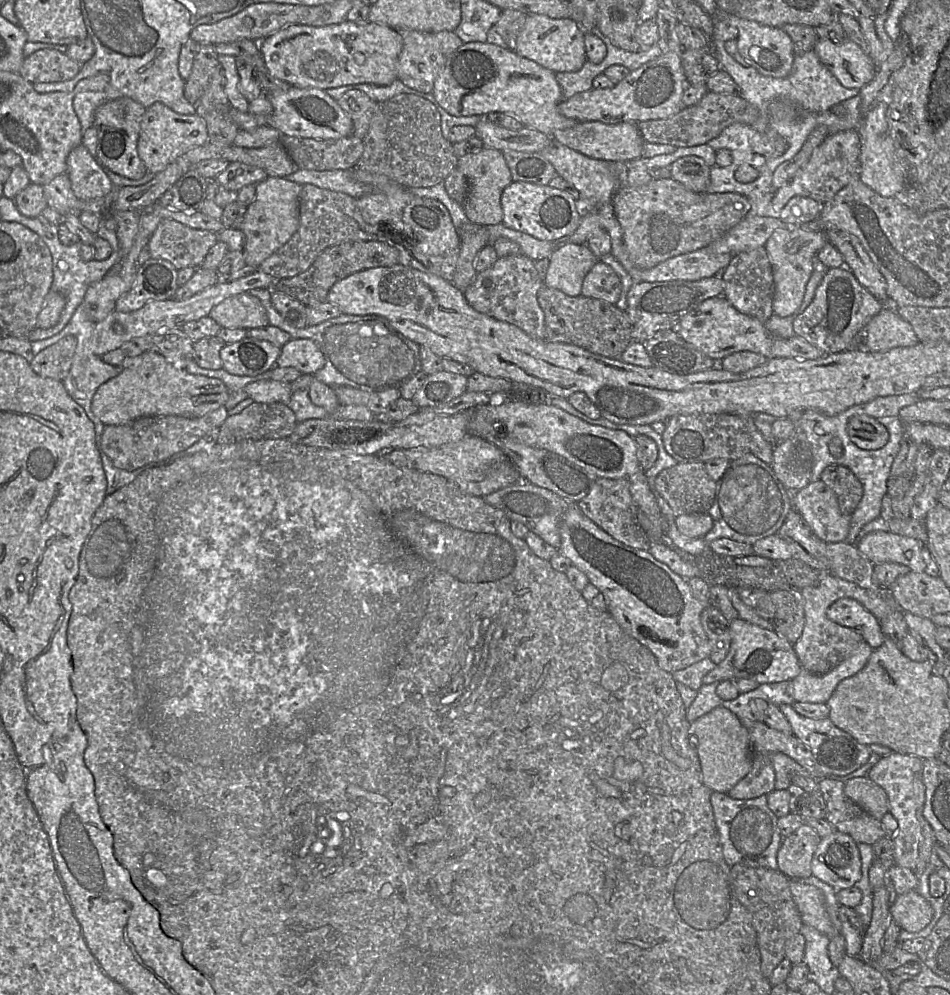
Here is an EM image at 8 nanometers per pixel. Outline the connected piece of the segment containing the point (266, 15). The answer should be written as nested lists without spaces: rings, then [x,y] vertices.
[[[275,2],[252,4],[231,17],[222,19],[213,24],[202,24],[195,27],[190,33],[190,38],[196,41],[197,43],[199,43],[200,45],[207,45],[207,44],[216,45],[219,43],[229,43],[241,39],[249,39],[260,42],[266,37],[273,34],[274,32],[277,32],[278,30],[284,28],[285,26],[291,24],[308,25],[302,23],[302,20],[305,17],[307,17],[307,15],[309,15],[309,9],[310,6],[281,4]]]

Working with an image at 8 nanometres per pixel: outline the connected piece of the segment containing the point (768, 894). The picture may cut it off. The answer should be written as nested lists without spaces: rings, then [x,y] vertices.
[[[736,864],[731,867],[731,878],[739,902],[750,912],[757,934],[761,956],[761,972],[770,979],[774,969],[785,958],[785,944],[803,925],[793,899],[789,878],[779,869],[749,867]]]

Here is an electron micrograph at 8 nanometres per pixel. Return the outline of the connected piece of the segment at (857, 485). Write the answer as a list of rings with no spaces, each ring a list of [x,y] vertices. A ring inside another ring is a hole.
[[[831,464],[823,470],[820,480],[836,495],[840,511],[852,514],[863,496],[863,485],[855,474],[846,466]]]

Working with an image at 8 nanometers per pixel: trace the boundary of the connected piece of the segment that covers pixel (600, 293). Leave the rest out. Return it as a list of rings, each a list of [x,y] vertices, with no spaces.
[[[598,260],[584,278],[581,295],[615,305],[621,295],[622,283],[618,274]]]

